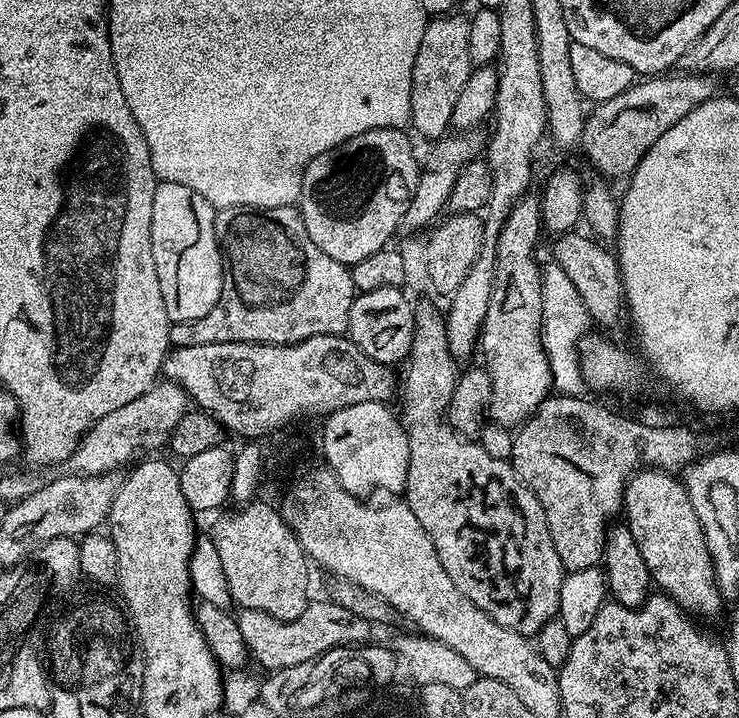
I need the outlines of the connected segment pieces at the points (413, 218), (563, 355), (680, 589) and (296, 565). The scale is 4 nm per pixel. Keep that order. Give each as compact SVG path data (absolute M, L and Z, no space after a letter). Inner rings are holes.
M460 130L435 141L431 148L432 153L429 154L428 161L423 161L423 171L421 171L418 186L414 190L414 198L410 206L406 206L406 214L402 214L400 228L408 234L419 233L419 228L427 229L448 208L448 199L451 191L454 190L455 179L467 163L477 159L485 151L486 136L480 130Z
M557 266L545 267L544 278L544 349L552 371L552 387L557 393L565 396L578 396L585 391L584 376L580 373L580 342L589 335L590 317L578 290L574 290L574 282Z
M655 466L637 471L629 478L628 485L624 488L622 516L630 534L634 534L634 542L638 542L638 550L642 550L642 558L650 570L653 585L693 615L718 615L722 597L720 587L716 585L716 567L712 565L712 555L702 534L702 522L698 522L698 514L694 514L694 506L683 483L673 473Z
M246 503L237 507L237 512L224 516L210 529L214 546L222 558L222 570L226 570L226 582L230 582L230 594L241 609L262 610L279 620L293 620L306 610L308 597L308 568L310 561L304 554L304 547L290 530L290 526L280 517L279 511L268 504Z

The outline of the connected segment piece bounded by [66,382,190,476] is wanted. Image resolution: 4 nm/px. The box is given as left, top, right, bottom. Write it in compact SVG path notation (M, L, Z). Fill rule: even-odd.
M153 384L150 390L146 390L146 394L134 398L134 402L126 402L126 406L118 406L118 410L106 414L106 418L99 420L82 437L74 454L66 461L67 471L74 476L102 475L122 469L120 467L123 464L131 465L132 456L140 458L155 453L152 452L155 448L164 448L169 443L169 436L189 408L190 397L178 384Z

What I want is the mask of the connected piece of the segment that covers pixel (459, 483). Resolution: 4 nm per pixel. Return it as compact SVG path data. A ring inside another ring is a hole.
M424 302L417 303L414 308L414 338L412 339L412 348L408 351L406 361L408 369L404 372L404 380L402 376L402 392L404 388L402 423L408 433L408 445L410 446L408 477L404 483L403 495L406 497L406 503L410 506L410 510L414 510L414 518L418 518L418 522L422 522L422 530L426 530L426 534L430 534L430 542L434 542L434 550L438 550L438 558L442 562L442 567L446 570L446 574L450 574L450 582L454 582L454 586L458 586L458 590L462 594L466 594L466 598L470 598L470 602L474 602L474 606L478 606L478 610L485 612L494 622L498 622L518 634L532 638L542 630L542 626L546 626L546 622L553 620L559 613L560 591L566 573L558 554L554 550L554 542L550 538L550 526L546 522L546 514L542 510L536 495L521 482L520 476L512 469L511 463L502 458L490 458L490 454L486 454L486 450L482 450L479 442L461 436L448 423L446 409L450 402L450 394L454 394L454 386L458 375L458 362L450 354L448 339L446 338L446 326L444 325L445 313L441 309L439 312L432 304L422 303Z

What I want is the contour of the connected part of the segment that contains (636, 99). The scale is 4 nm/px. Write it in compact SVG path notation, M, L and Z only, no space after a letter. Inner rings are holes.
M682 72L680 76L672 76L676 74L668 74L665 76L654 76L651 78L646 78L643 82L639 81L629 87L626 91L622 94L618 95L617 98L608 99L606 102L602 104L595 105L590 111L589 114L585 117L585 122L583 126L582 138L580 139L579 149L583 150L587 160L602 174L606 176L624 176L627 177L631 175L633 169L636 168L638 162L640 161L641 157L648 152L650 146L654 144L662 136L662 134L666 134L666 131L670 130L671 126L674 126L674 123L681 121L682 118L686 116L686 114L690 113L690 111L696 109L699 105L702 104L704 101L711 100L715 97L717 93L716 84L713 80L715 80L711 75L705 73L689 73L689 72Z

